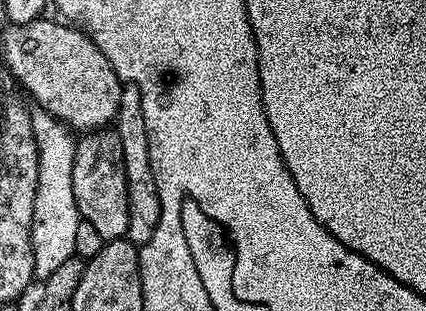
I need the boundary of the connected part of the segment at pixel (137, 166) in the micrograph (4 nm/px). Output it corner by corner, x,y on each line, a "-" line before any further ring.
124,84
121,103
116,115
115,130
121,137
122,159
125,161
126,195
129,197
129,229
126,238
135,246
143,246
153,237
160,220
160,194
148,153
148,130
145,129
144,110
138,84

